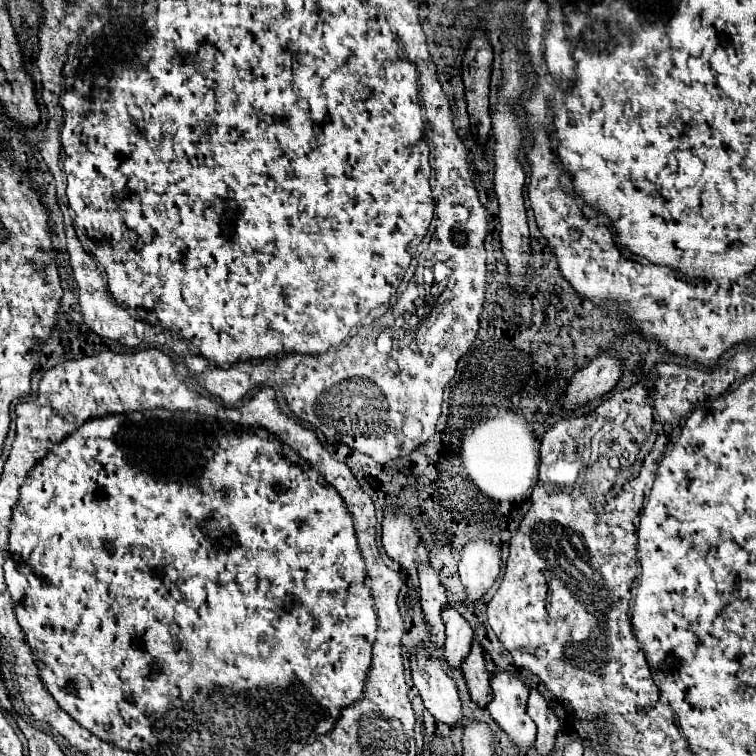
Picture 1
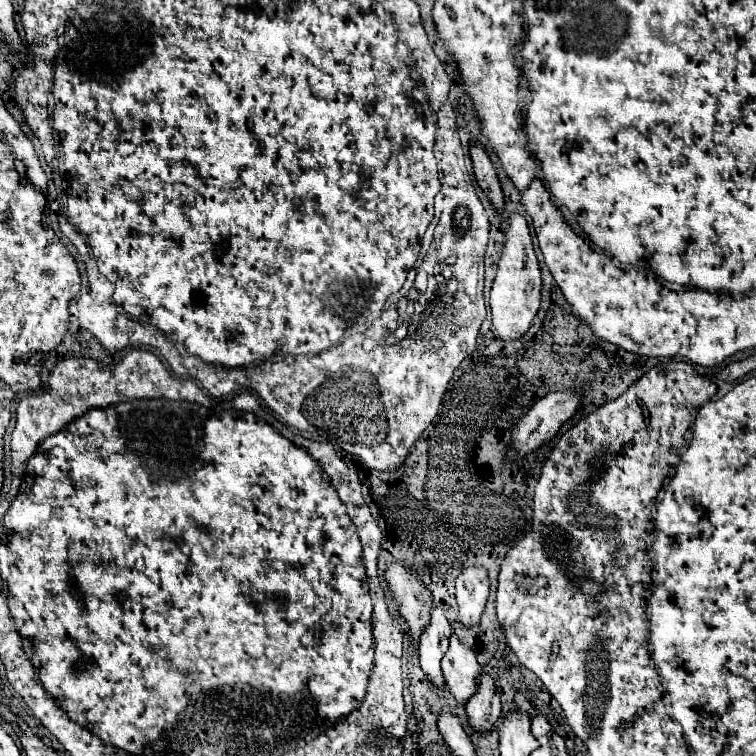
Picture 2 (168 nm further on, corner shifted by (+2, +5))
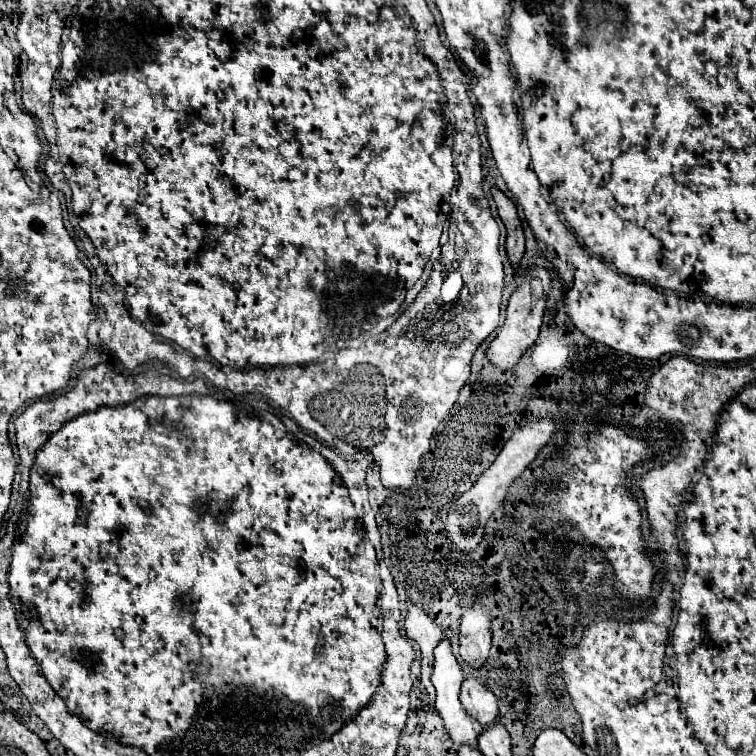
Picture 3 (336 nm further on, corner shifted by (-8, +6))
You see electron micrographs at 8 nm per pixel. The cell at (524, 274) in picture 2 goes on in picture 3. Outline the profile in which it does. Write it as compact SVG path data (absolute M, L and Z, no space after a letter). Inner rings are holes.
M540 265L530 267L528 273L520 279L518 289L512 293L512 297L508 301L504 325L498 329L494 341L488 345L488 351L486 351L488 361L492 365L496 365L500 371L512 369L518 363L518 359L526 353L526 349L530 349L534 345L534 341L538 339L548 293L550 293L550 273Z

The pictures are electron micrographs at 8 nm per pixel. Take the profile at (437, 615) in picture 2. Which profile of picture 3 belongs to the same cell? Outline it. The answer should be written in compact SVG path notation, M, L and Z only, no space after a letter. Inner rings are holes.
M442 639L440 645L434 651L436 659L434 659L434 671L432 671L432 685L436 689L436 711L440 713L442 721L444 721L444 729L448 731L448 737L452 741L454 751L458 751L458 747L462 747L462 743L478 747L478 735L482 733L482 725L474 719L470 719L470 715L464 711L458 695L460 695L460 685L464 681L464 673L462 667L458 665L456 657L452 655L452 647L448 639Z

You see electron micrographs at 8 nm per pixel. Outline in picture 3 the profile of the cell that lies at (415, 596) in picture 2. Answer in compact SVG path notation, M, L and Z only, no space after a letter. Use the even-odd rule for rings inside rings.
M412 607L408 611L408 617L404 619L404 629L406 635L418 643L420 647L420 655L422 655L422 685L428 691L430 697L430 705L434 709L434 687L430 683L430 675L432 675L432 665L434 665L434 647L442 641L444 633L440 629L440 625L436 625L428 613L420 607Z

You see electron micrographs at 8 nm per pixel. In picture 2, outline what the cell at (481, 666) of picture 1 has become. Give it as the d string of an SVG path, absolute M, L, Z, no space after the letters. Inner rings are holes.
M486 672L478 676L476 694L466 702L466 714L468 722L478 732L492 730L496 720L502 716L502 704L496 692L496 682Z

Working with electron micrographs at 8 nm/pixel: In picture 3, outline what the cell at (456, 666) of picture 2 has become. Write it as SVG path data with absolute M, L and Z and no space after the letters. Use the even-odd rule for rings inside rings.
M464 679L460 703L482 727L490 727L490 723L496 723L498 701L494 693L488 691L488 687L478 679Z

